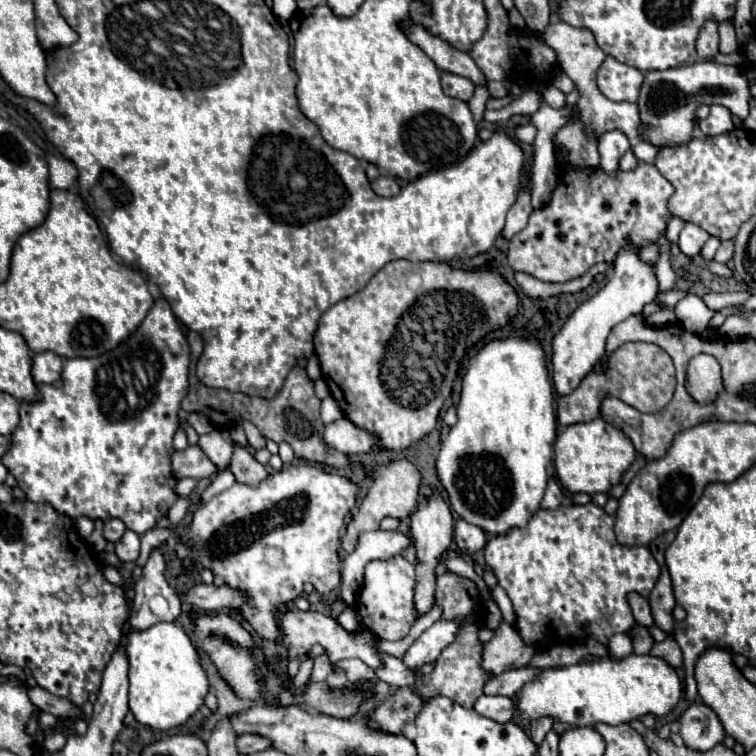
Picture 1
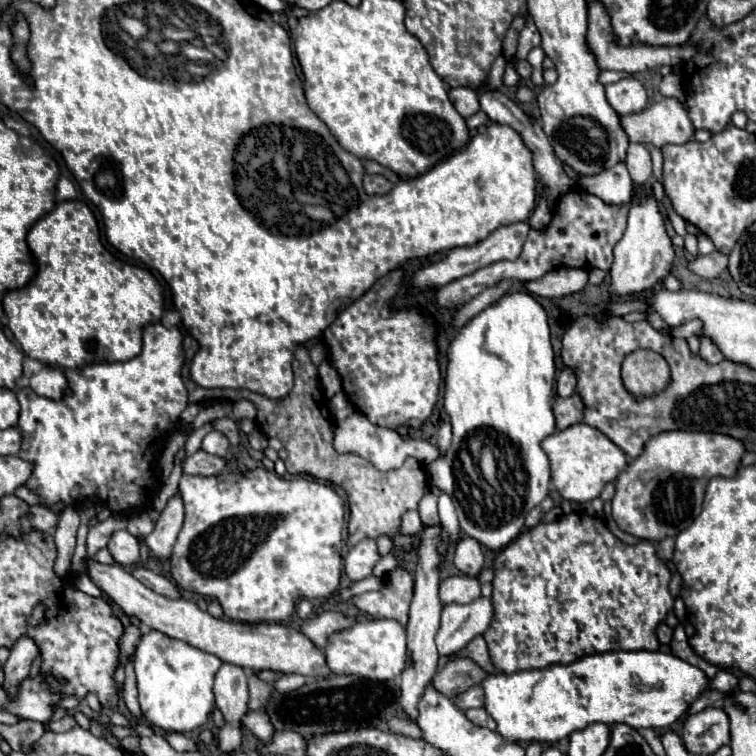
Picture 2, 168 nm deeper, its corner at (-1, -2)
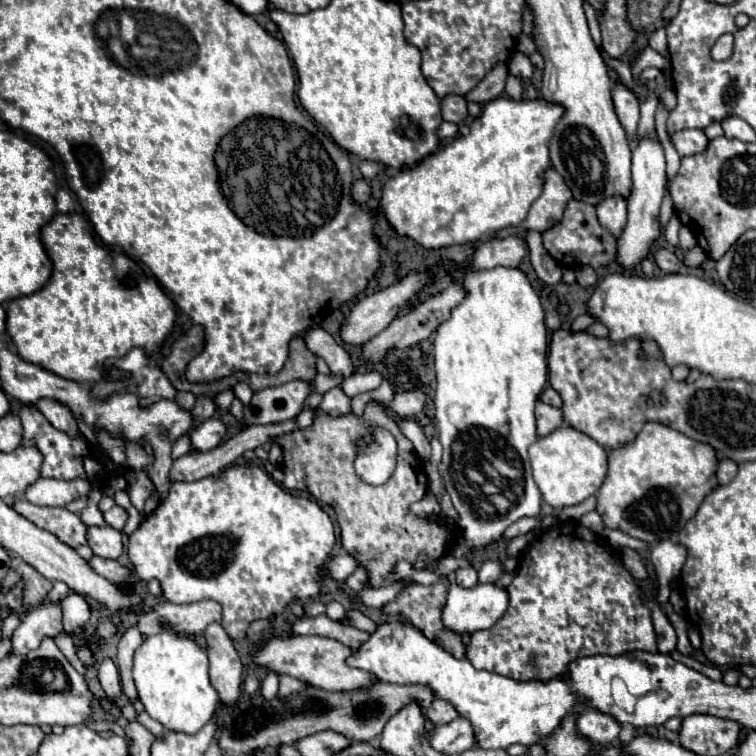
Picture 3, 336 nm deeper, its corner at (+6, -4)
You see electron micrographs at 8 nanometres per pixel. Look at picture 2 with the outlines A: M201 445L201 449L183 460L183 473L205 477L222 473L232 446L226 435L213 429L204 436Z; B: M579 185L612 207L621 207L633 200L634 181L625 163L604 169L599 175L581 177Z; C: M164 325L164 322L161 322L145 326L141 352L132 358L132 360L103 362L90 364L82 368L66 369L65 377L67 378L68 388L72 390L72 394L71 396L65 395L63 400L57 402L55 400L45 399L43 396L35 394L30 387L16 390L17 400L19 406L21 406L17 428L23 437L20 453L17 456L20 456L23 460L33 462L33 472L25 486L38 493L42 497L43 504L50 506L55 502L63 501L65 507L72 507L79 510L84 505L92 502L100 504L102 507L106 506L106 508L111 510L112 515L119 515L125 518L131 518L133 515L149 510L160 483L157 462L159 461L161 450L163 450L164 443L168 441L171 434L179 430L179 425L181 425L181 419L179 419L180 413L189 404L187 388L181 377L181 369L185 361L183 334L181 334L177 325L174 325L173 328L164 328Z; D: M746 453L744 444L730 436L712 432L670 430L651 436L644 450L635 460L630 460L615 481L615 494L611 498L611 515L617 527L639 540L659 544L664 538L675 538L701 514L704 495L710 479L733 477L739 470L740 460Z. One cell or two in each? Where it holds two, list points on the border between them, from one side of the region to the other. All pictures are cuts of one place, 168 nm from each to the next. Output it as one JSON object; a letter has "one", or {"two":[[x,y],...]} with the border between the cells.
{"A":{"two":[[201,449],[214,455],[227,457]]},"B":"one","C":"one","D":"one"}

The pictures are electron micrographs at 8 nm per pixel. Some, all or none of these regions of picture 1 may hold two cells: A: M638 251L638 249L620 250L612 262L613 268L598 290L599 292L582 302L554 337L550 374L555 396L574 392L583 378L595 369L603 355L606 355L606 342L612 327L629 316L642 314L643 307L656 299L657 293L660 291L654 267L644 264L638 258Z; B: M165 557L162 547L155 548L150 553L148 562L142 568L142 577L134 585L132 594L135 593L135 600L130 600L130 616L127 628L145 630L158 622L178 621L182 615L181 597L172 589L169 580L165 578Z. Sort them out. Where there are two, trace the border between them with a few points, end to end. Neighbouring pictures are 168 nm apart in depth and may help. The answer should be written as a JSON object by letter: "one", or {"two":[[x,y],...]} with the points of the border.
{"A":"one","B":"one"}

